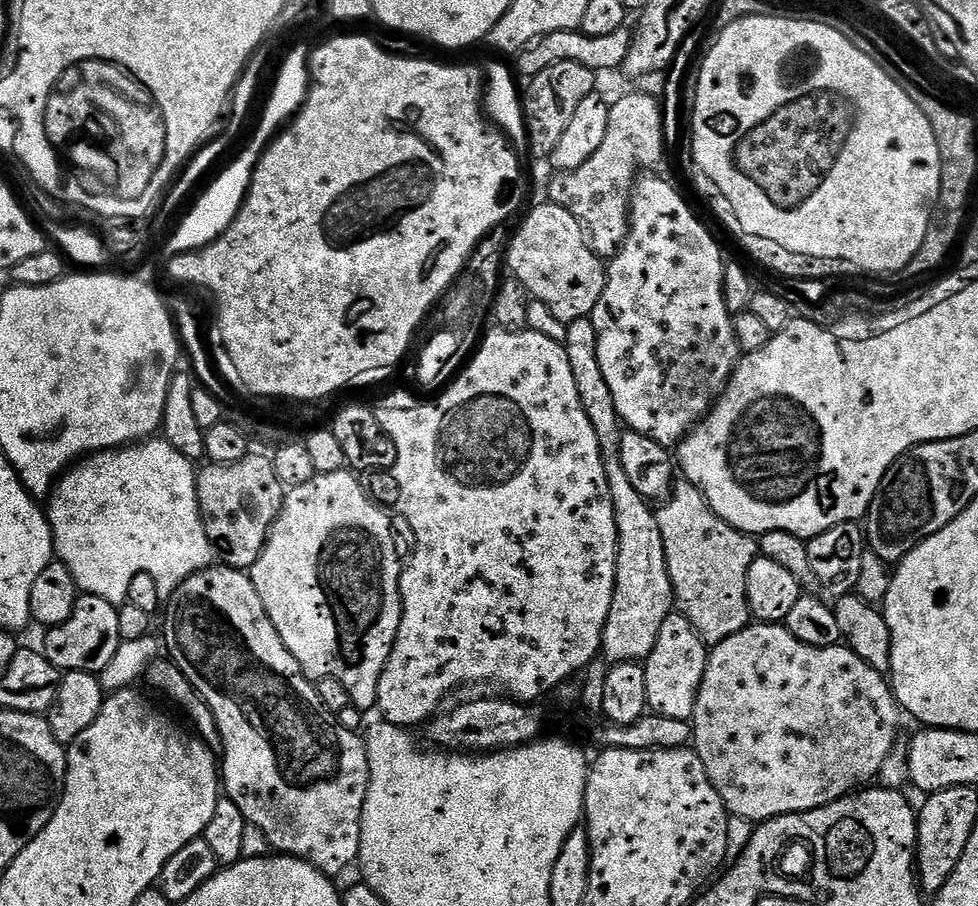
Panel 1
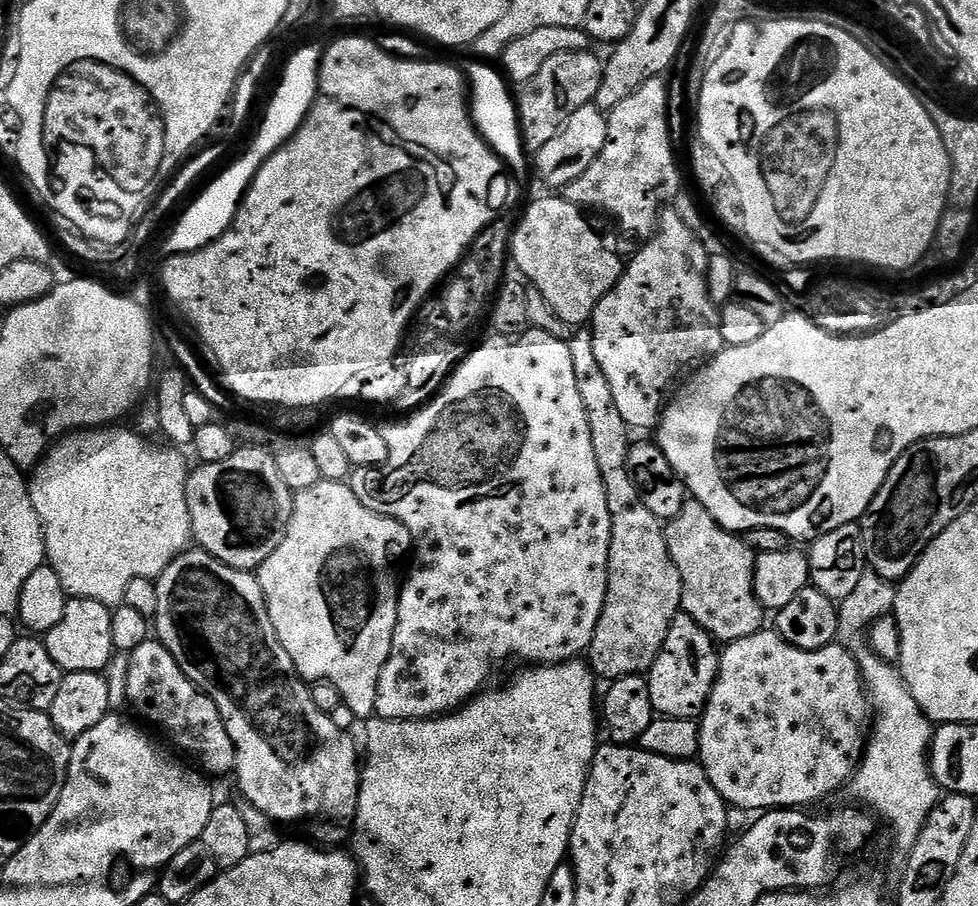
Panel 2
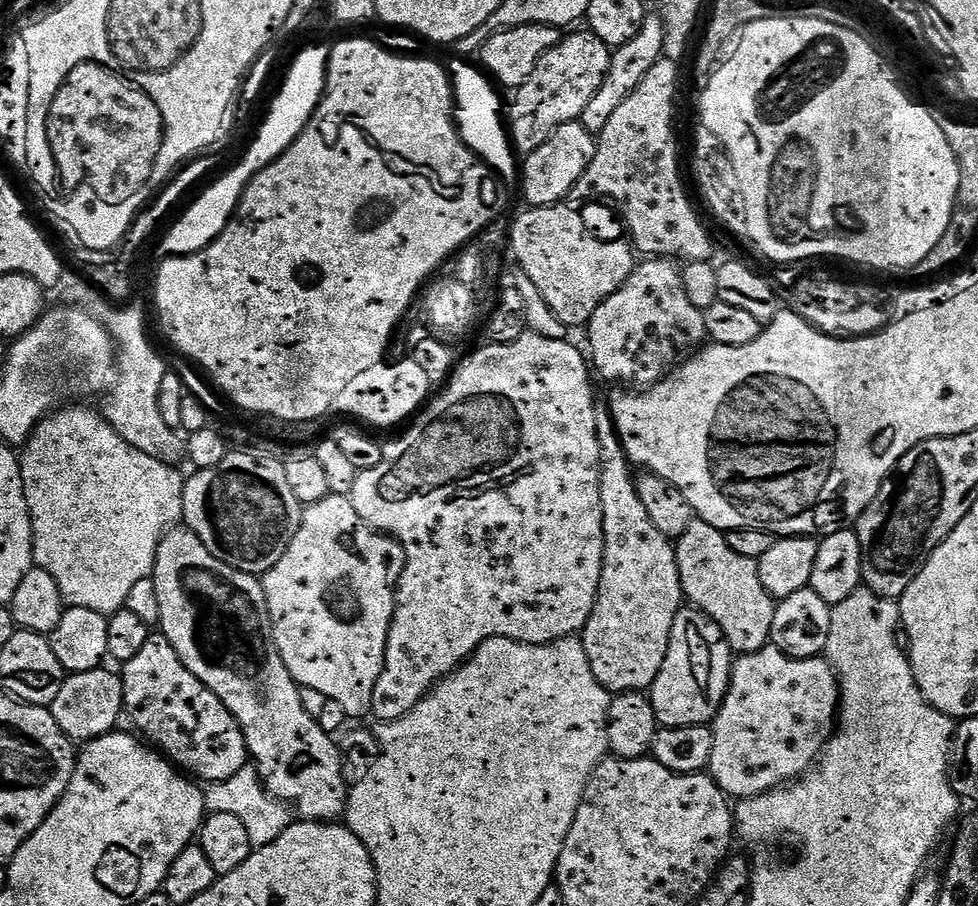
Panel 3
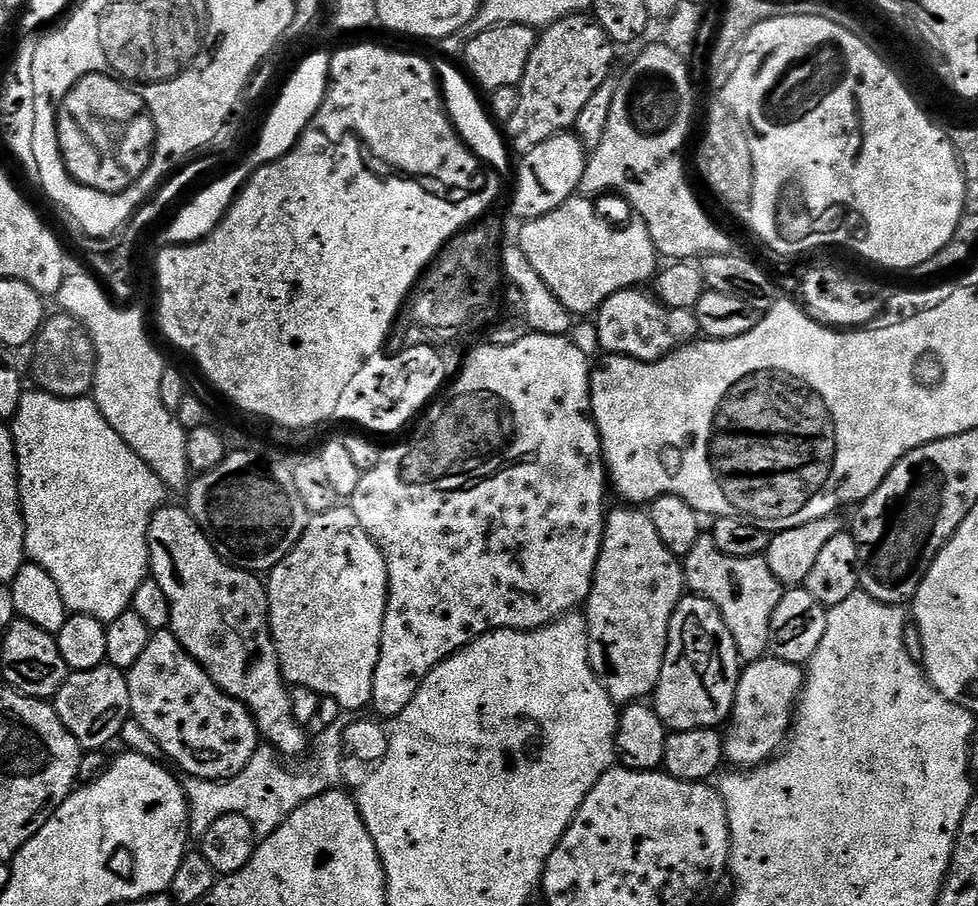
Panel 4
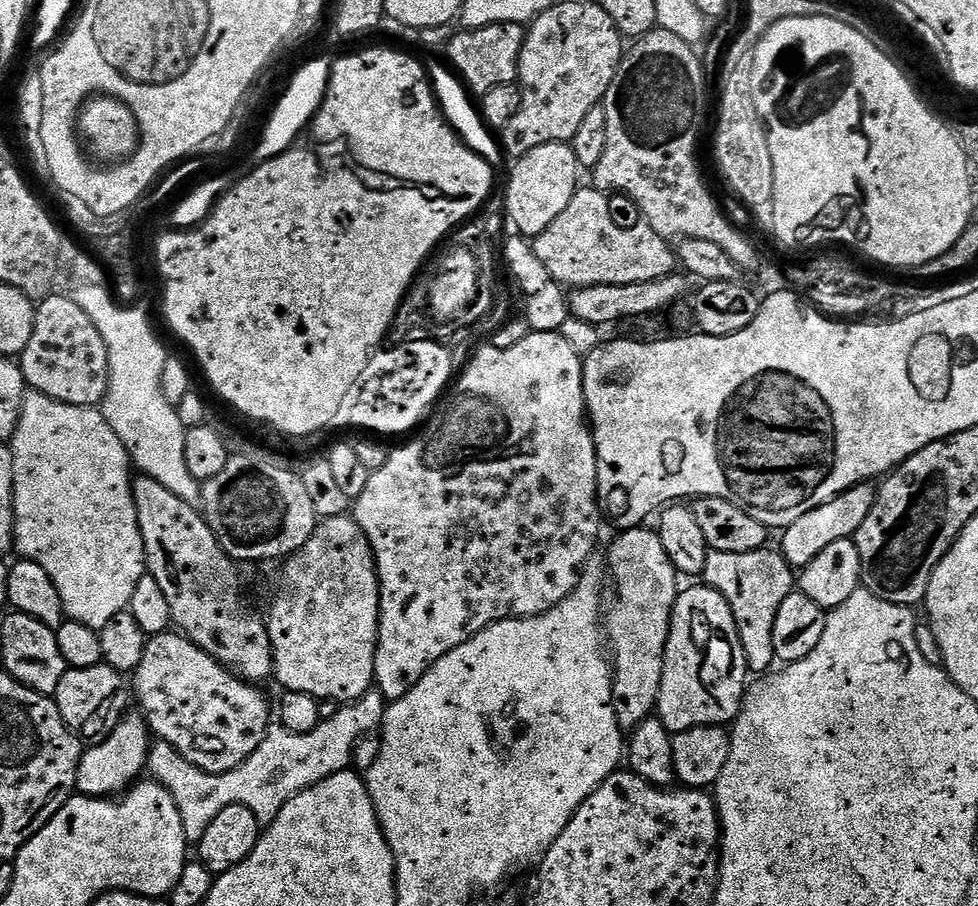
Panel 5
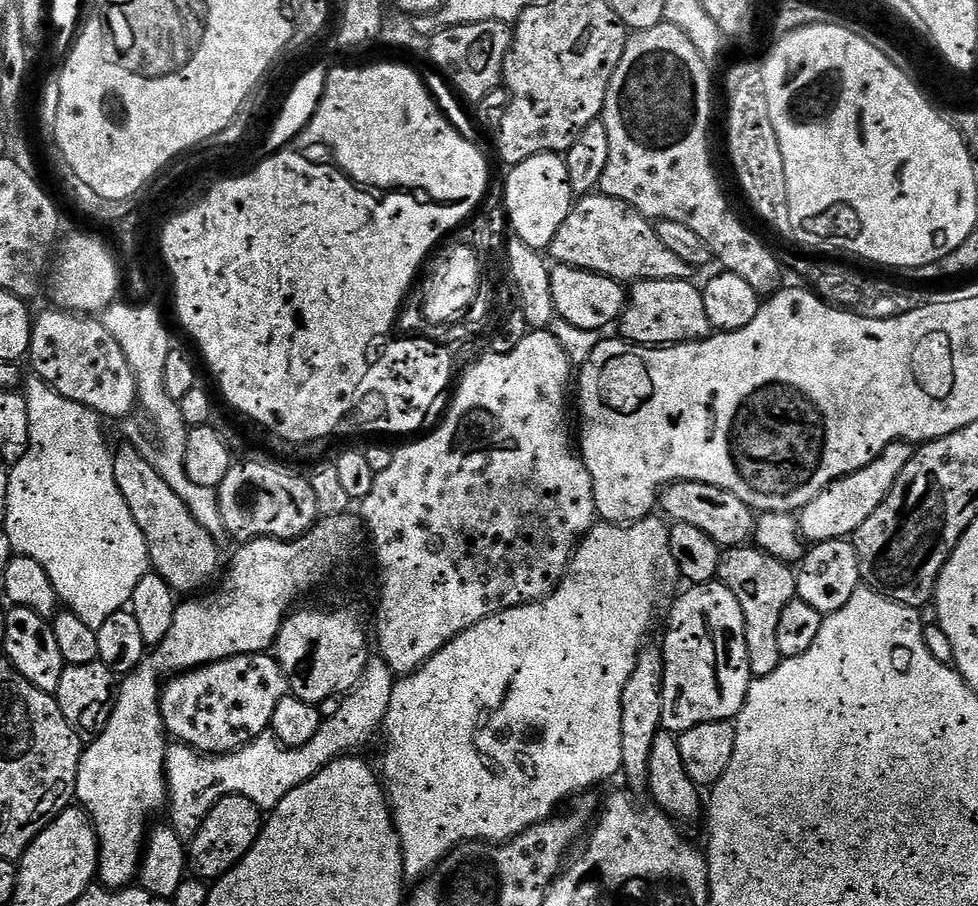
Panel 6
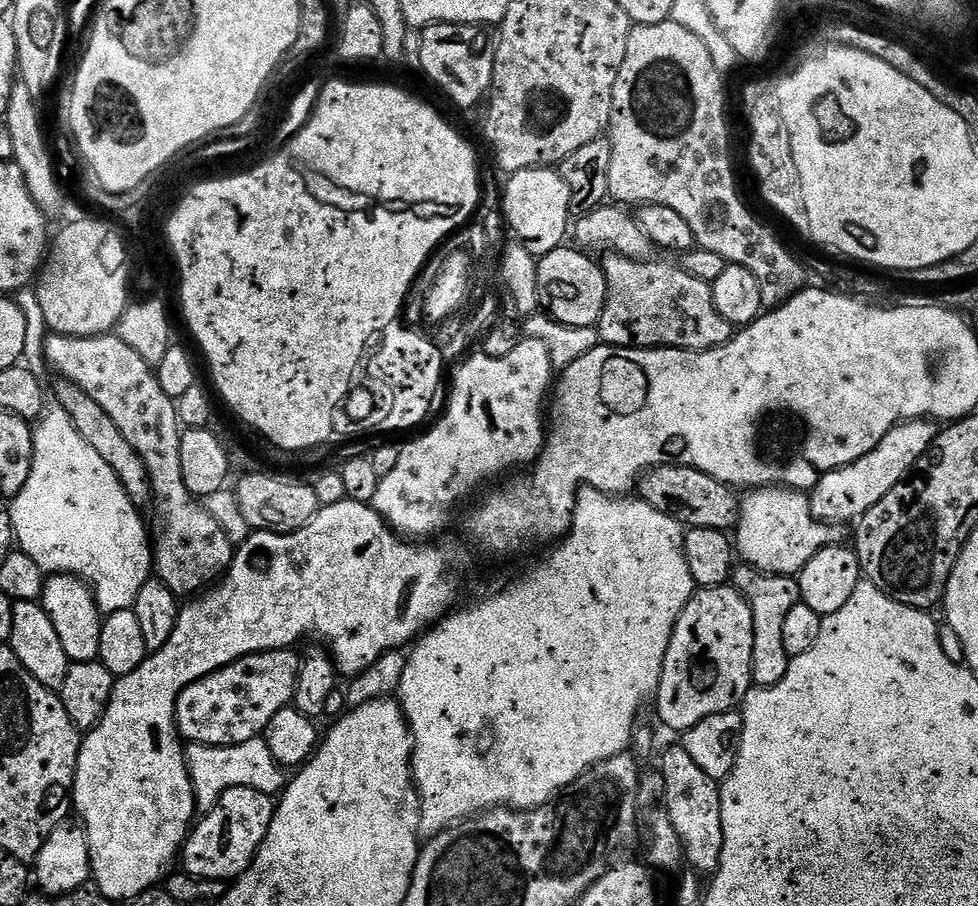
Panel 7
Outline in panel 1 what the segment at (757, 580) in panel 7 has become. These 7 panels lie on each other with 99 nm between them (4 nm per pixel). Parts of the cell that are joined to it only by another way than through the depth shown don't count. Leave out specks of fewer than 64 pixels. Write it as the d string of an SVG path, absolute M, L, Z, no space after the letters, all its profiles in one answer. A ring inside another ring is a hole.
M687 482L673 487L671 495L655 509L658 530L662 530L662 546L666 550L666 570L670 570L675 611L681 612L694 630L709 646L721 644L726 638L748 627L753 614L746 598L746 574L758 555L757 537L730 526L708 505L708 499Z

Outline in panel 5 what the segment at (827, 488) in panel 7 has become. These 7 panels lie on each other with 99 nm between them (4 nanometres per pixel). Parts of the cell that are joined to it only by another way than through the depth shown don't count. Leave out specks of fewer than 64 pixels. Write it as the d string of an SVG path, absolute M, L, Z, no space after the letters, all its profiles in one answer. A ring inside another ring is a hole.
M871 483L854 486L841 496L836 496L830 502L810 510L810 514L802 514L802 518L798 518L798 522L789 524L787 528L783 529L781 536L784 537L778 544L778 550L784 555L788 565L793 570L802 569L810 562L814 562L814 558L818 558L818 554L822 554L822 550L826 550L826 546L831 546L833 542L853 539L858 526L862 526L862 522L866 522L866 514L870 514L870 510L874 510L877 489L872 487Z

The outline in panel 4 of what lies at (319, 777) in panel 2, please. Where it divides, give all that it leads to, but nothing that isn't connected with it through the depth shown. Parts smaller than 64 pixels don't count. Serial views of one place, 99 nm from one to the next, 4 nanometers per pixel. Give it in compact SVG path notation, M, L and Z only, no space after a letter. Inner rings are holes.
M161 506L152 516L148 527L148 562L151 579L156 580L158 586L162 586L166 598L170 598L170 631L176 636L176 641L207 670L210 678L227 696L245 704L256 719L256 728L261 737L275 748L281 757L303 757L310 740L309 737L304 737L305 729L294 718L290 706L290 688L285 681L284 671L280 669L276 644L272 641L265 581L259 575L235 568L221 558L187 507L168 507Z

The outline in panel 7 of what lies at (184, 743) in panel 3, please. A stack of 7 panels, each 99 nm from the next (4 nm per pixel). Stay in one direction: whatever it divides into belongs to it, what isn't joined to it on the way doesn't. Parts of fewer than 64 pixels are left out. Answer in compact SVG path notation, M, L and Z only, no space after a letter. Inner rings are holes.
M281 650L244 656L238 662L186 686L176 703L176 727L179 728L181 737L194 744L209 744L219 748L261 739L266 726L270 726L270 718L274 718L278 710L289 707L296 699L301 657L294 653L292 650Z

